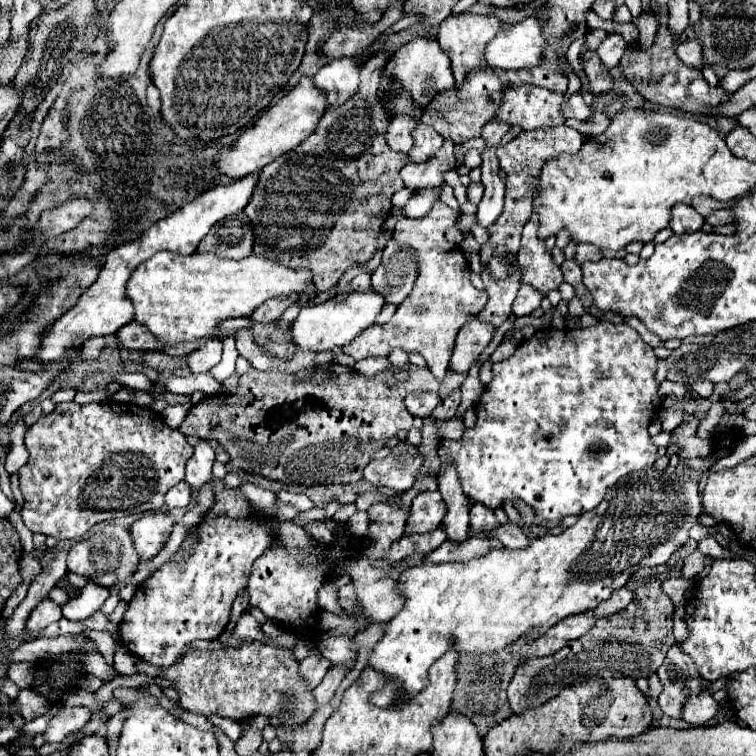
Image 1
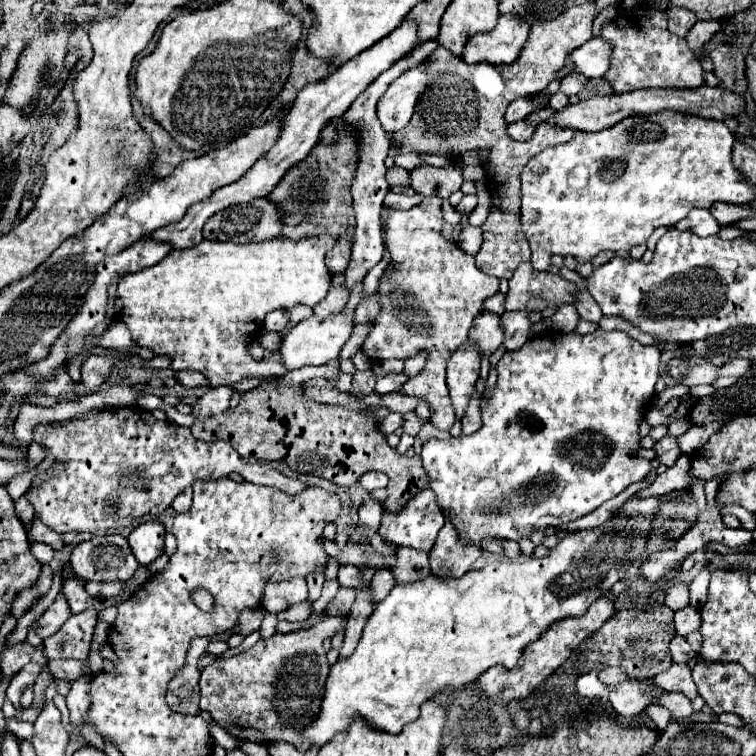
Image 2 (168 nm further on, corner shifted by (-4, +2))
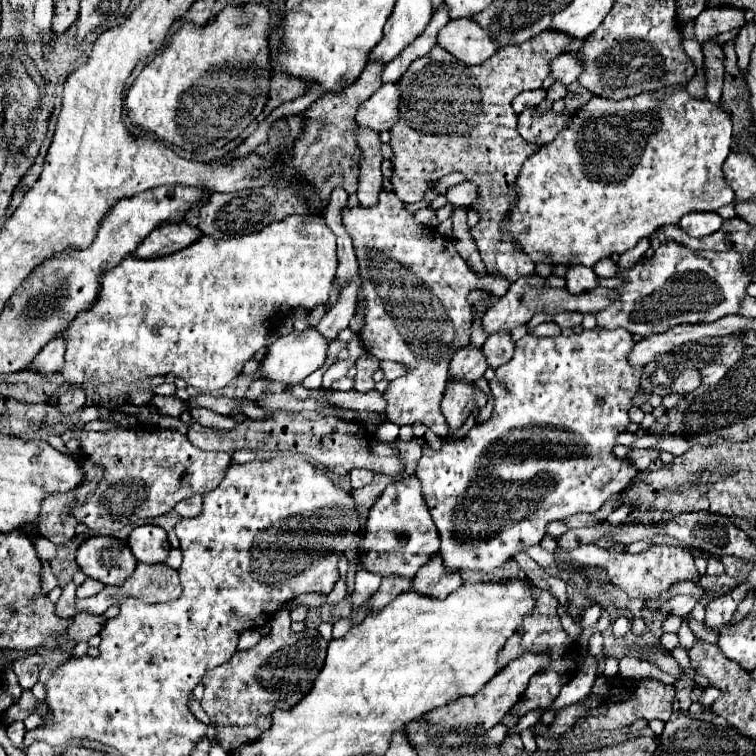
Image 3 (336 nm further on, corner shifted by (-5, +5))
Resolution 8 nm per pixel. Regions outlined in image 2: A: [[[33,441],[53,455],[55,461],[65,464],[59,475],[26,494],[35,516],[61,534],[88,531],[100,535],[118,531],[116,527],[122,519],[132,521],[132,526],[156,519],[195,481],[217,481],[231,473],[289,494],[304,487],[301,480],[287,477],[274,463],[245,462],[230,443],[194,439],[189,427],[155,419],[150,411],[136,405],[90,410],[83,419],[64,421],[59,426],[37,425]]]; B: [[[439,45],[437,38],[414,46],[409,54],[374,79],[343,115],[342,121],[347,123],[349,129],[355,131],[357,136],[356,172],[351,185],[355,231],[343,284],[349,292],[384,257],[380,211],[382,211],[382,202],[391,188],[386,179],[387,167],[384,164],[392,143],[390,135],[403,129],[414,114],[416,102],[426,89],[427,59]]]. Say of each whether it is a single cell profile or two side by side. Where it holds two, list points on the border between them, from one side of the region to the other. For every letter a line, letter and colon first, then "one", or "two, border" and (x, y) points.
A: one
B: two, border (426, 61), (402, 72), (375, 104), (375, 115), (390, 134)

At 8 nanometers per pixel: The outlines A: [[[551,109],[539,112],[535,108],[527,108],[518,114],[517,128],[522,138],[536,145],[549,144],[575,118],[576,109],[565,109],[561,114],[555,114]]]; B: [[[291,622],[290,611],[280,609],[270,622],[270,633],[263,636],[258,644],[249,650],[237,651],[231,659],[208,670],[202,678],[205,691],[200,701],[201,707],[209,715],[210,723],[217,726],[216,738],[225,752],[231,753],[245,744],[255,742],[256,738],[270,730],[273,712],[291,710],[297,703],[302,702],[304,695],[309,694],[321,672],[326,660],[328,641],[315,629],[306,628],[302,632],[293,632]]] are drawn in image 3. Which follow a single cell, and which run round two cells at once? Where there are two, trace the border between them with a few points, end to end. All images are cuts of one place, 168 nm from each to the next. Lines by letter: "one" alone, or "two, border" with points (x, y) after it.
A: one
B: one

